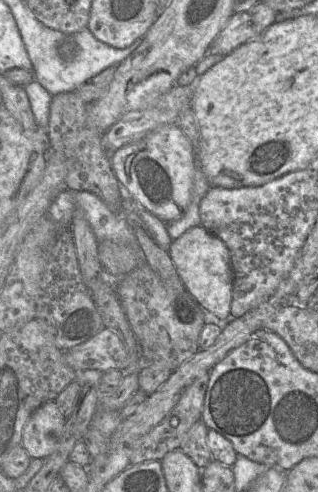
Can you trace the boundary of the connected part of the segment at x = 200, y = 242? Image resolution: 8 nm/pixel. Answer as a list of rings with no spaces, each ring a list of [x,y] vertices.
[[[200,225],[172,241],[168,253],[185,288],[200,306],[220,320],[230,319],[233,271],[225,243]]]

